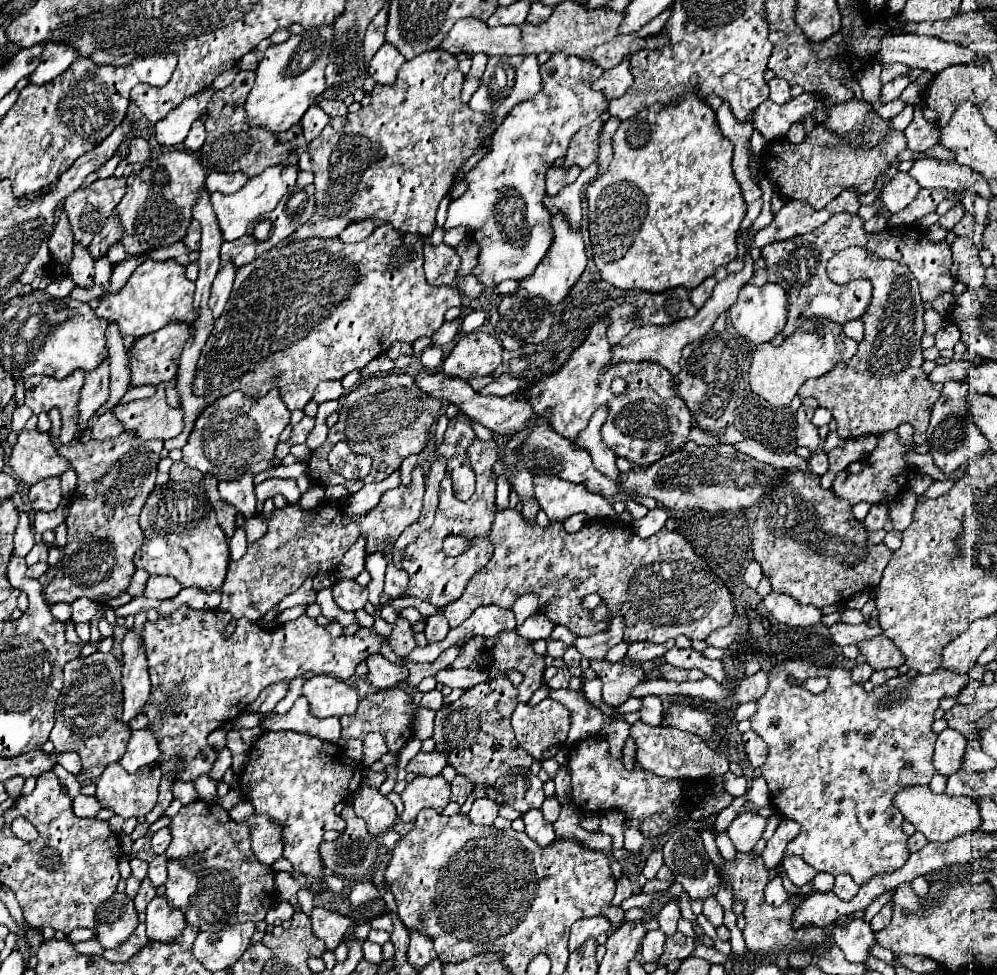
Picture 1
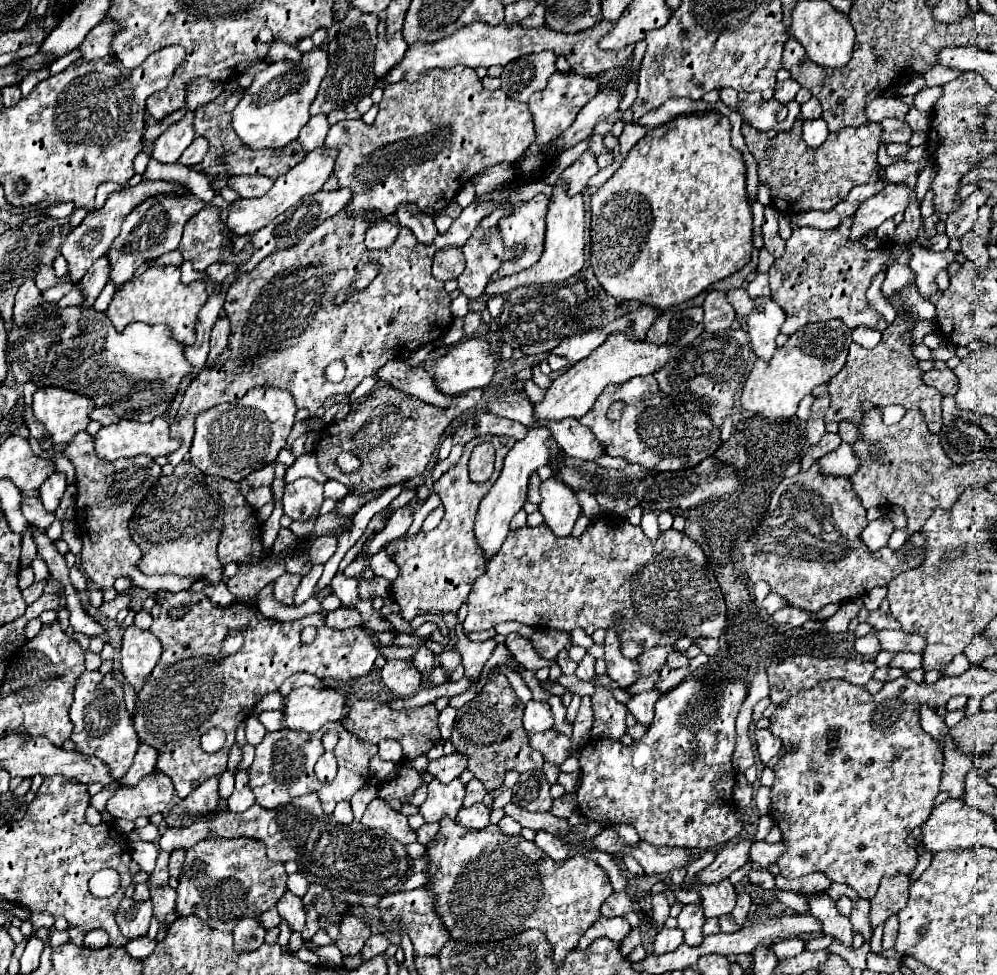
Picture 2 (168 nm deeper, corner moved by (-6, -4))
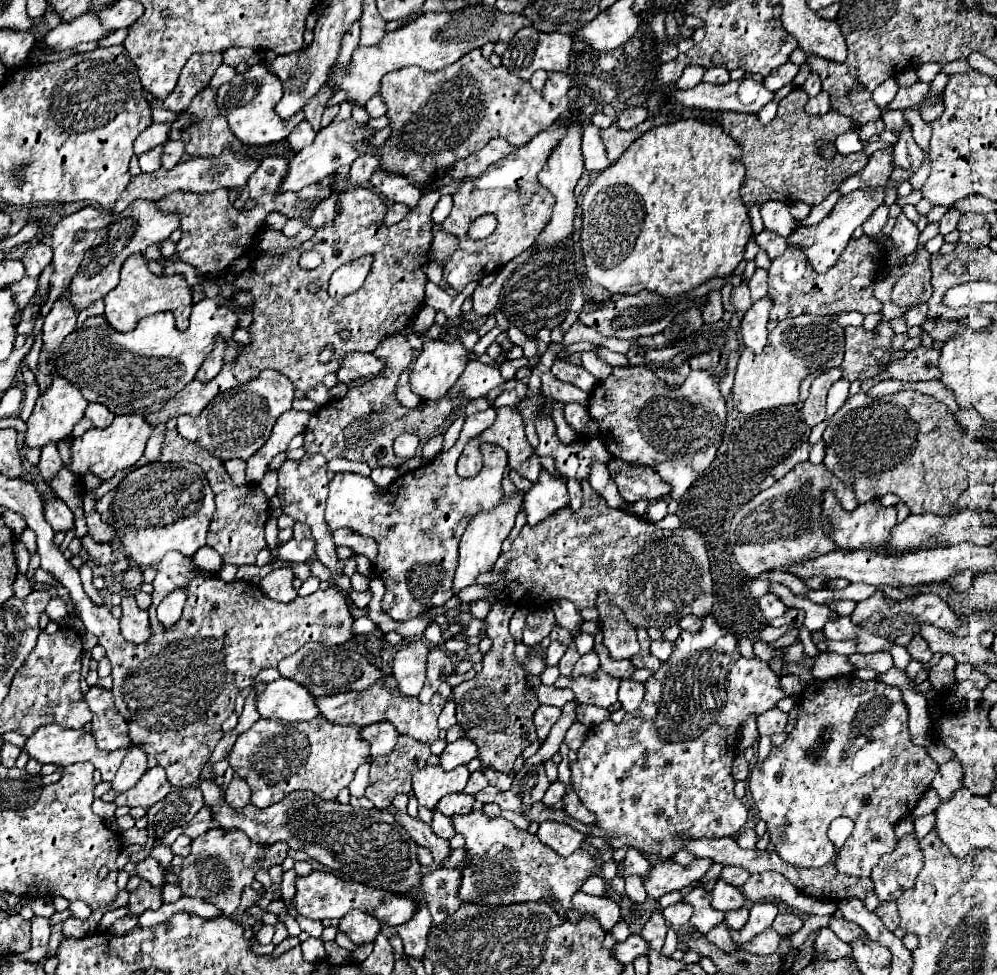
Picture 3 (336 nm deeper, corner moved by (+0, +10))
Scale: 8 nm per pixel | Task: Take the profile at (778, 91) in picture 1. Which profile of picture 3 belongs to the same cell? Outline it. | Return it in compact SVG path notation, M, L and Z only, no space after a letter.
M787 62L787 64L775 68L775 72L771 72L771 74L763 80L763 84L765 84L767 90L777 92L781 86L793 82L793 78L797 76L797 72L799 72L799 66L793 64L793 62Z

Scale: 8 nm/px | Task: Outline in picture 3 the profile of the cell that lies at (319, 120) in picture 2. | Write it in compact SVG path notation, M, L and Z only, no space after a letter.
M305 120L305 122L301 122L299 126L295 126L295 130L293 130L293 132L289 134L289 138L287 138L287 144L289 144L289 148L291 148L293 152L299 152L299 150L303 150L305 146L309 146L313 140L315 140L315 132L313 132L311 124Z

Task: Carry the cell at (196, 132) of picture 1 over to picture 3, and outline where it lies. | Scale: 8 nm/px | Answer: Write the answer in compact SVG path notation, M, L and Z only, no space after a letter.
M169 140L165 146L163 146L163 156L161 156L161 168L173 168L181 158L183 158L183 152L185 152L185 144L183 142L175 142L175 140Z

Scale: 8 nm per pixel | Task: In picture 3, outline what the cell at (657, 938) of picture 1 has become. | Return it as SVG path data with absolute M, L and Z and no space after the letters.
M675 902L663 910L663 916L671 928L687 928L691 918L691 906L683 902Z

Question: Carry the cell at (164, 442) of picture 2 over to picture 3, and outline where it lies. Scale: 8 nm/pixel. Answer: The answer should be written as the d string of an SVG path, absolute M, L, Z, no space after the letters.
M139 414L117 416L109 428L105 428L105 430L91 428L81 438L75 438L71 442L71 446L69 446L71 460L69 460L67 470L71 470L75 476L83 476L87 472L91 472L101 482L109 482L115 476L117 470L131 468L131 466L135 466L139 462L151 432L153 432L153 426L149 426L145 422L145 418L139 416Z

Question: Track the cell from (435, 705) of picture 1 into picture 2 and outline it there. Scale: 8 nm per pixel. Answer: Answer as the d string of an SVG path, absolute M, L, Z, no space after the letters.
M447 706L445 710L441 710L441 714L439 714L439 730L441 730L441 738L443 740L449 740L451 728L453 728L453 720L455 720L455 708Z

